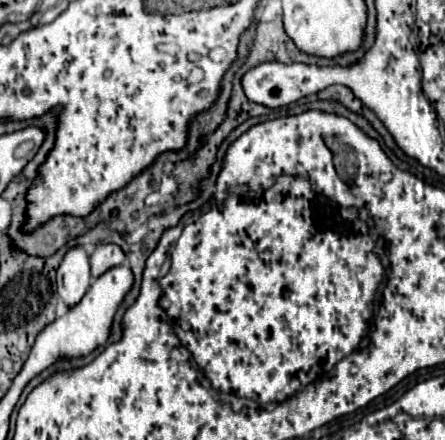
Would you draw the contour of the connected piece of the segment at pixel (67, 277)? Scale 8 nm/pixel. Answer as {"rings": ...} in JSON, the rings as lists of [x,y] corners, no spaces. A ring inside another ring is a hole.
{"rings":[[[74,247],[66,253],[58,267],[58,297],[66,307],[74,307],[86,295],[92,283],[90,263],[84,247]]]}

